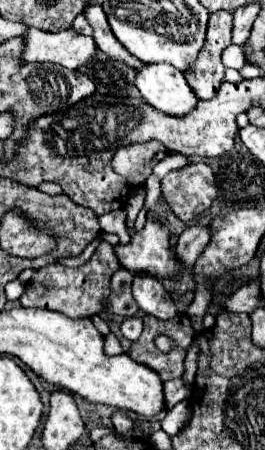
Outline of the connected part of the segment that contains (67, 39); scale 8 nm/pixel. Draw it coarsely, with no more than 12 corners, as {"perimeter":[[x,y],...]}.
{"perimeter":[[28,27],[20,63],[78,69],[96,43],[74,29]]}

